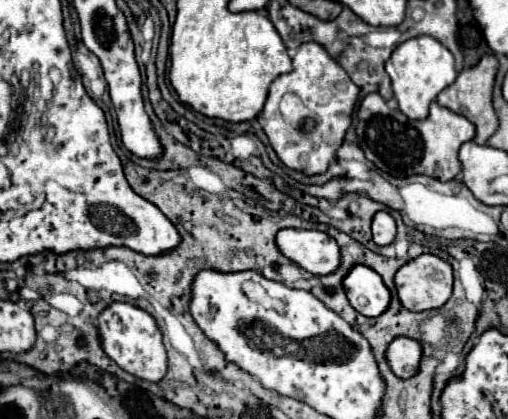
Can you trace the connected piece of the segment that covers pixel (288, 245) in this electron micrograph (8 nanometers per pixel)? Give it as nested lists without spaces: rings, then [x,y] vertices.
[[[280,229],[276,245],[284,257],[312,275],[328,275],[340,263],[336,241],[322,231],[308,229]]]

